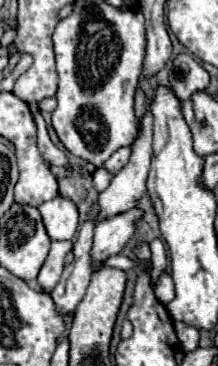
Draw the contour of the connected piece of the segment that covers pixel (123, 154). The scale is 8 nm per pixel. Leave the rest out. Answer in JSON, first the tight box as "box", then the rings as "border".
{"box":[104,146,130,172],"border":[[[130,146],[128,148],[120,148],[118,152],[114,152],[106,162],[104,162],[104,168],[110,170],[110,172],[120,172],[126,164],[128,164],[128,158],[130,158]]]}

